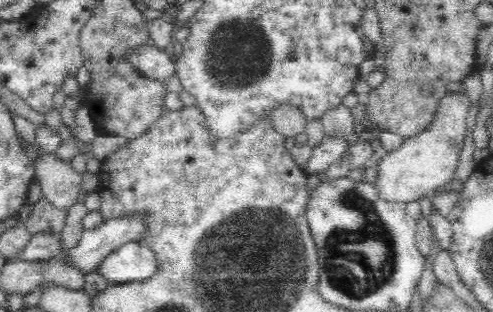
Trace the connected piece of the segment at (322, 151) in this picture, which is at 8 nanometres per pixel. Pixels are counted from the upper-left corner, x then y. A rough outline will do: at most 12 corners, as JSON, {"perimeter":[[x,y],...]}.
{"perimeter":[[325,136],[304,171],[324,174],[347,150],[346,137]]}

